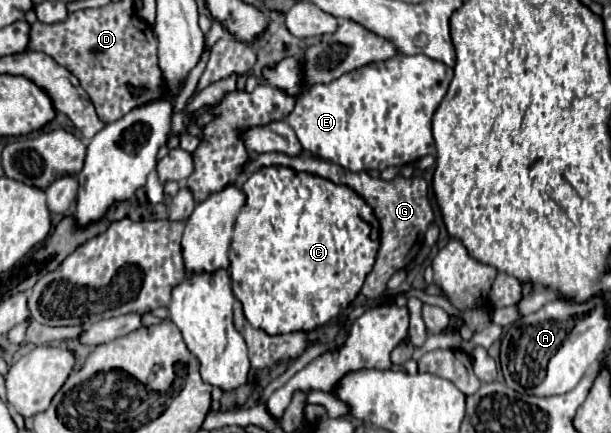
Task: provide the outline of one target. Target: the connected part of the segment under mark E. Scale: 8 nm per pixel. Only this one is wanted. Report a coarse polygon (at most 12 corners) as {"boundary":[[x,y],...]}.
{"boundary":[[424,54],[312,84],[298,96],[302,148],[352,172],[434,156],[432,116],[452,68]]}

